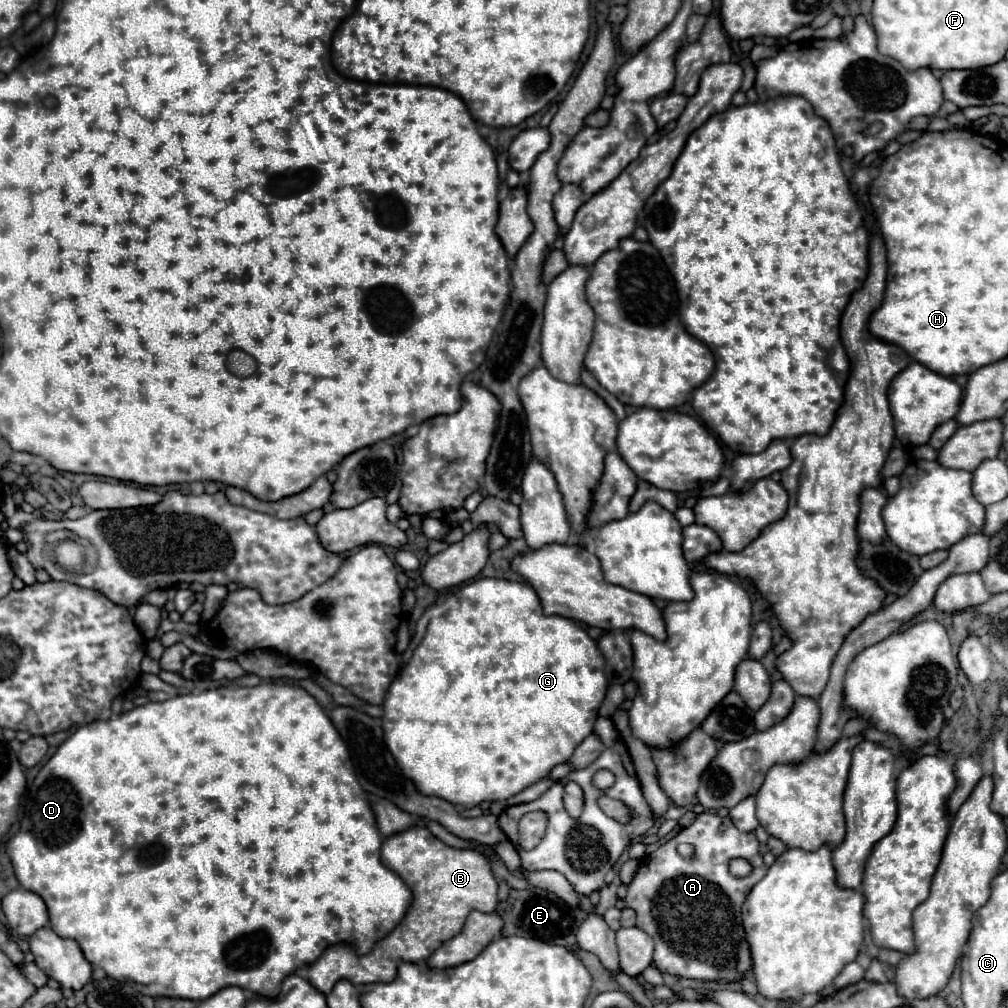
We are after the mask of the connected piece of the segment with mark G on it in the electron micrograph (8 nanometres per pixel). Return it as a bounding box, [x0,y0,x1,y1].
[382,578,606,808]

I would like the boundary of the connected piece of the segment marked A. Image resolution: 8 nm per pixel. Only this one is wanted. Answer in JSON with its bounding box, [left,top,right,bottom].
[624,812,766,984]

